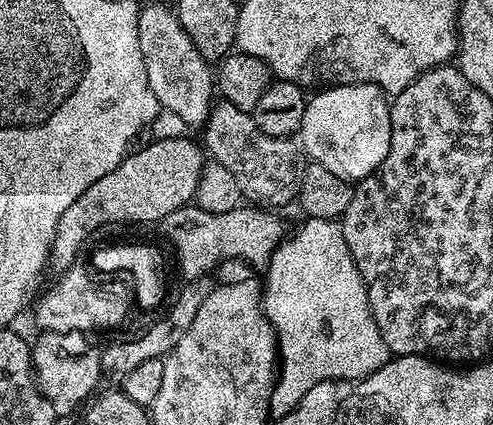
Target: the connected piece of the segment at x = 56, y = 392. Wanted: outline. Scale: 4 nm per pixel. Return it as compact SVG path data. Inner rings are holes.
M47 331L39 334L38 344L32 347L34 370L43 395L62 403L89 400L95 394L102 378L102 353L89 343L81 331ZM62 402L62 403L61 403Z

